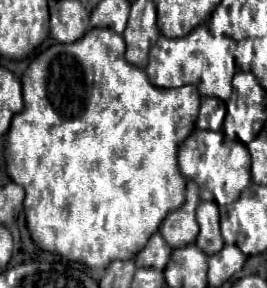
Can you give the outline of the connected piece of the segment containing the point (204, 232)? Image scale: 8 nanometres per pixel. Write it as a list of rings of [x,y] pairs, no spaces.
[[[200,202],[196,210],[196,220],[200,226],[196,246],[200,246],[200,250],[204,250],[204,254],[208,256],[220,252],[224,240],[220,234],[220,214],[216,202]]]

